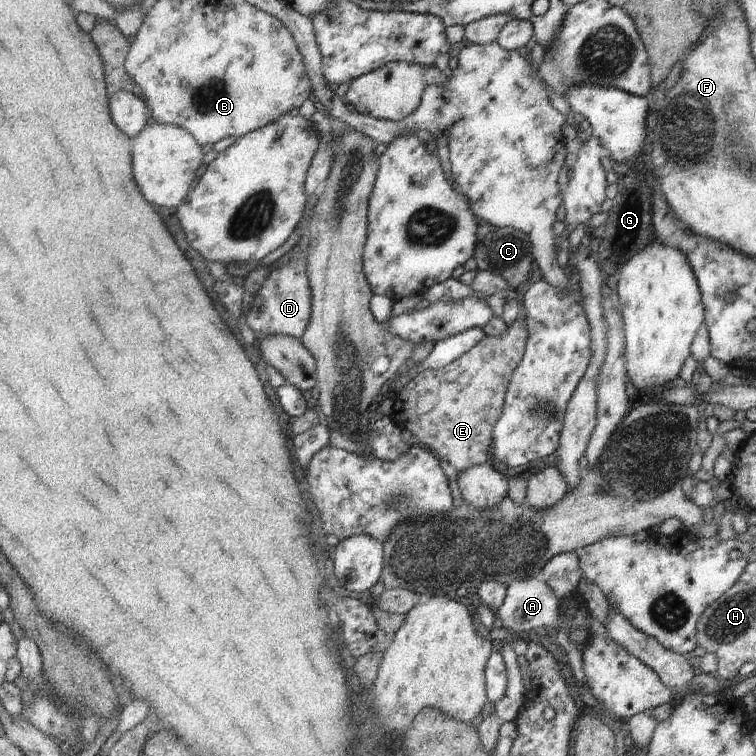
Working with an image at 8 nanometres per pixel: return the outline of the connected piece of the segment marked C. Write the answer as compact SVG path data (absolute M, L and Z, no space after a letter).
M483 219L478 220L477 246L474 257L479 268L500 274L510 284L510 291L523 286L533 270L533 245L529 235L513 227L494 227Z

